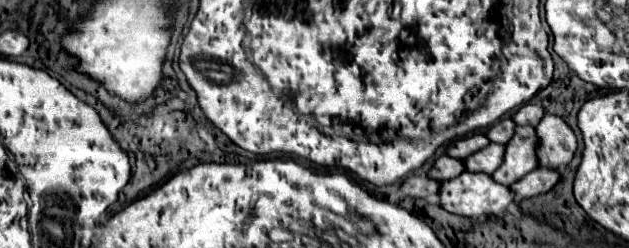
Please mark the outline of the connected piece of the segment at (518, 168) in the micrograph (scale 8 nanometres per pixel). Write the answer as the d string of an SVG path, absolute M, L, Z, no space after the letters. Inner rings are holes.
M519 126L505 150L505 162L493 174L499 184L511 186L525 174L537 170L537 130L533 126Z

